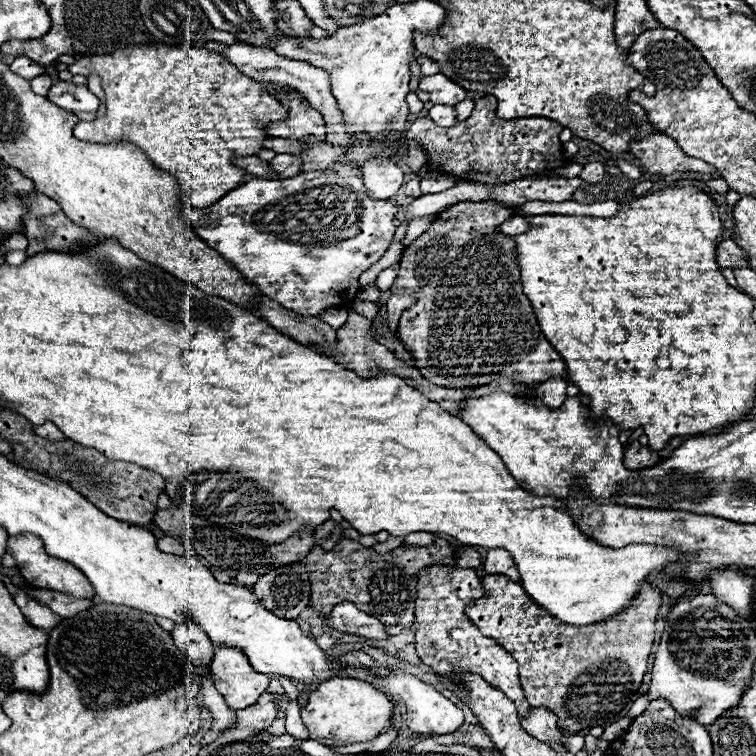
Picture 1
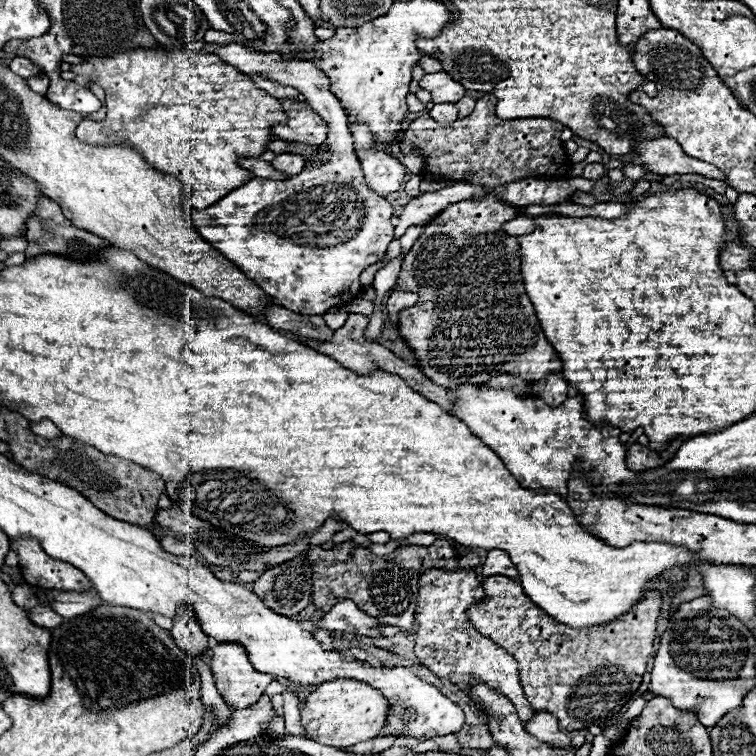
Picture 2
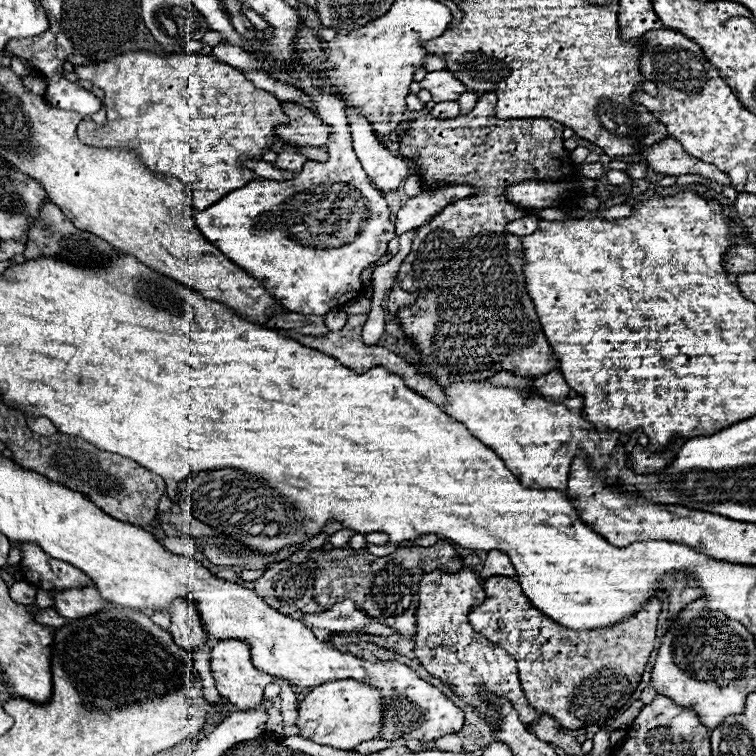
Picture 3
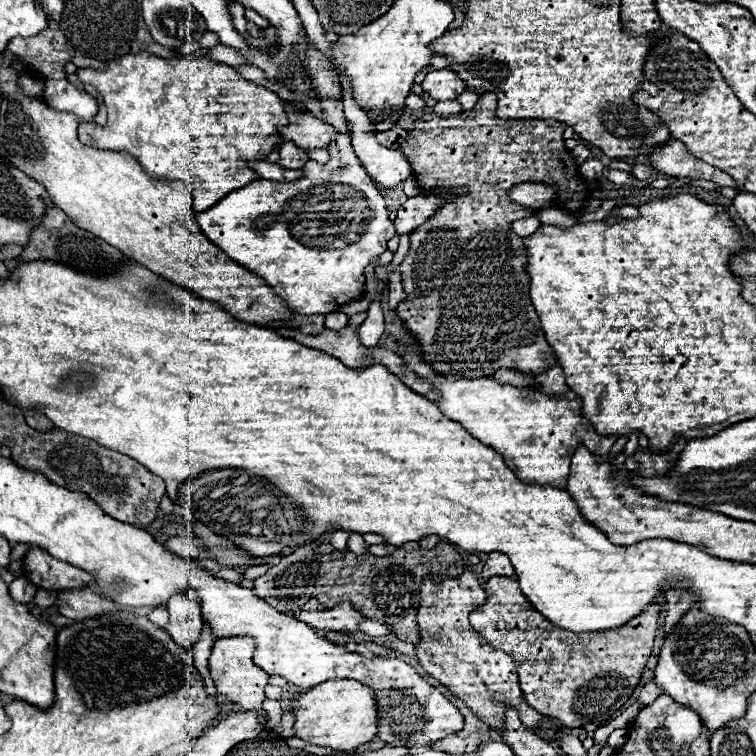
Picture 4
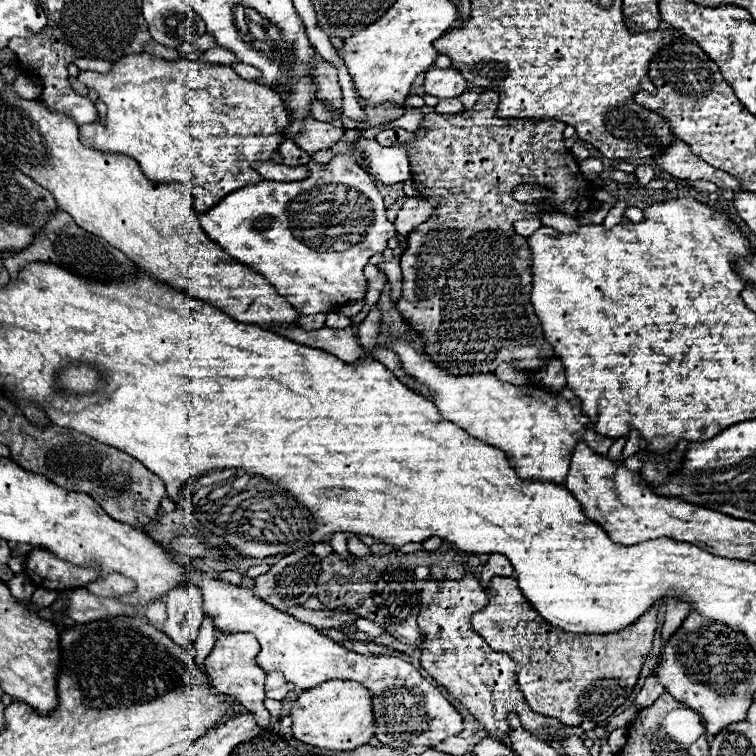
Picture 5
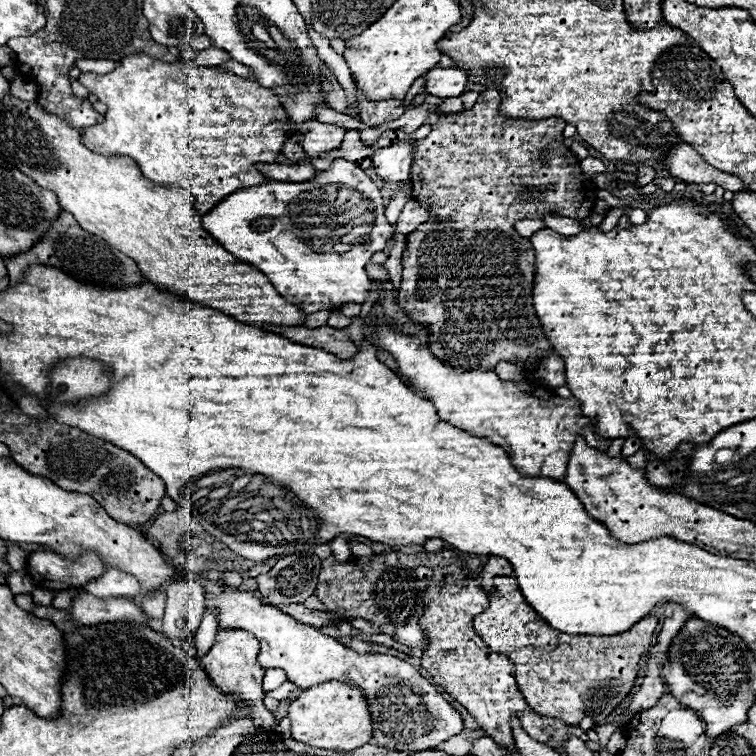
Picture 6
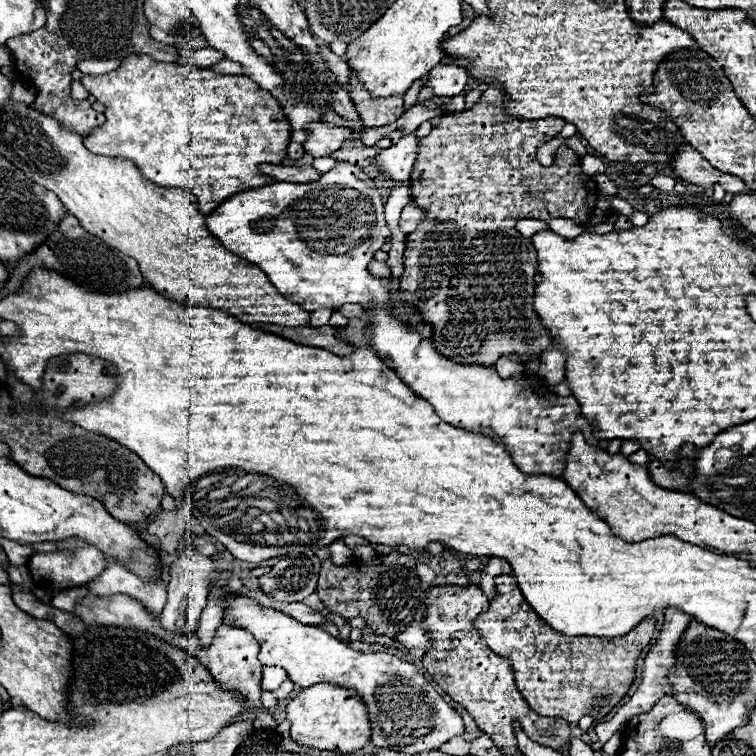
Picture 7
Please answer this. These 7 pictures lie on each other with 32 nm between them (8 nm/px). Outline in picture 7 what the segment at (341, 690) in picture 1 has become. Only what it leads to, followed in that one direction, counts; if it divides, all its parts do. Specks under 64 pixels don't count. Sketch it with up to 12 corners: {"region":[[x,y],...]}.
{"region":[[340,684],[288,704],[290,738],[348,754],[370,742],[366,704]]}

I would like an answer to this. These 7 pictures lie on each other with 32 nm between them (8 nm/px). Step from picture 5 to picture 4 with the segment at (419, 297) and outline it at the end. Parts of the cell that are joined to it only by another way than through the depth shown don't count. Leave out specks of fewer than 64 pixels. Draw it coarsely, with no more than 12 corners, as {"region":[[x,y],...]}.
{"region":[[424,114],[396,312],[438,374],[556,364],[510,224],[524,180],[592,196],[556,120]]}

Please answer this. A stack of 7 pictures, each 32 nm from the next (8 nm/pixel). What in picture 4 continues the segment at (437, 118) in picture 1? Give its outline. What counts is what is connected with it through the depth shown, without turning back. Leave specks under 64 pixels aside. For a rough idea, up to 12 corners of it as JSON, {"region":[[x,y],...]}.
{"region":[[444,100],[434,106],[434,114],[442,118],[456,116],[460,104],[456,100]]}

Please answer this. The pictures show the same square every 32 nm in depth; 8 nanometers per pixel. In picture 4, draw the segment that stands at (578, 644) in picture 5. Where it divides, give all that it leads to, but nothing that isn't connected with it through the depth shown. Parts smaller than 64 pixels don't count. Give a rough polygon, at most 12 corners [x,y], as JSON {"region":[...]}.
{"region":[[492,576],[470,624],[536,712],[606,724],[652,654],[658,602],[570,632]]}

